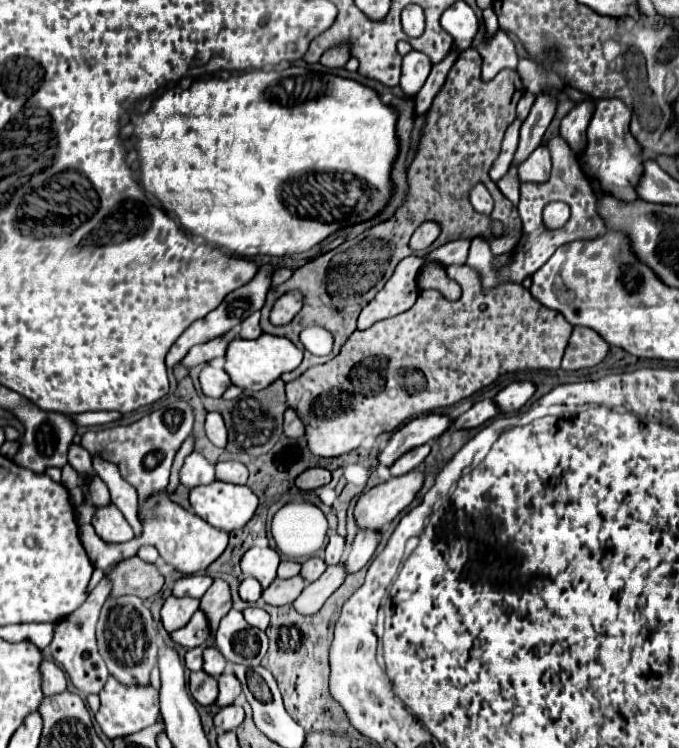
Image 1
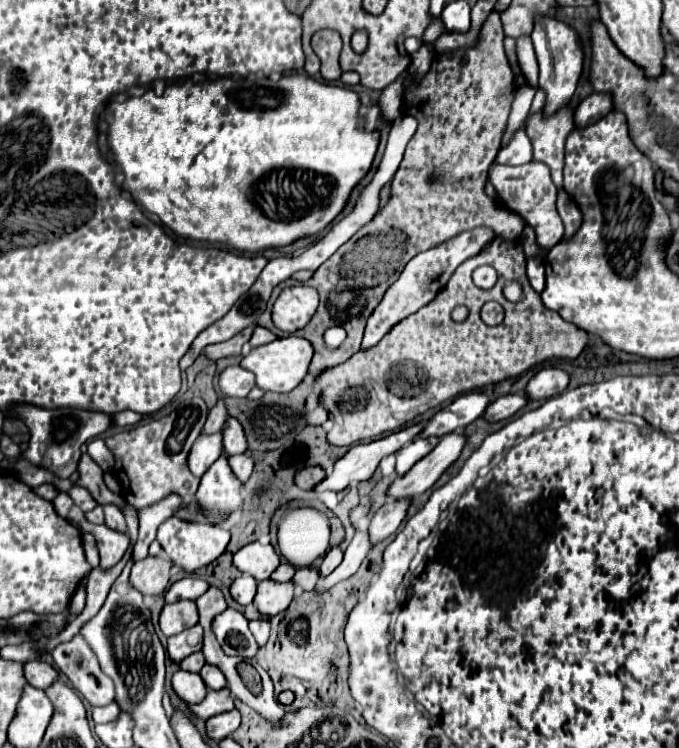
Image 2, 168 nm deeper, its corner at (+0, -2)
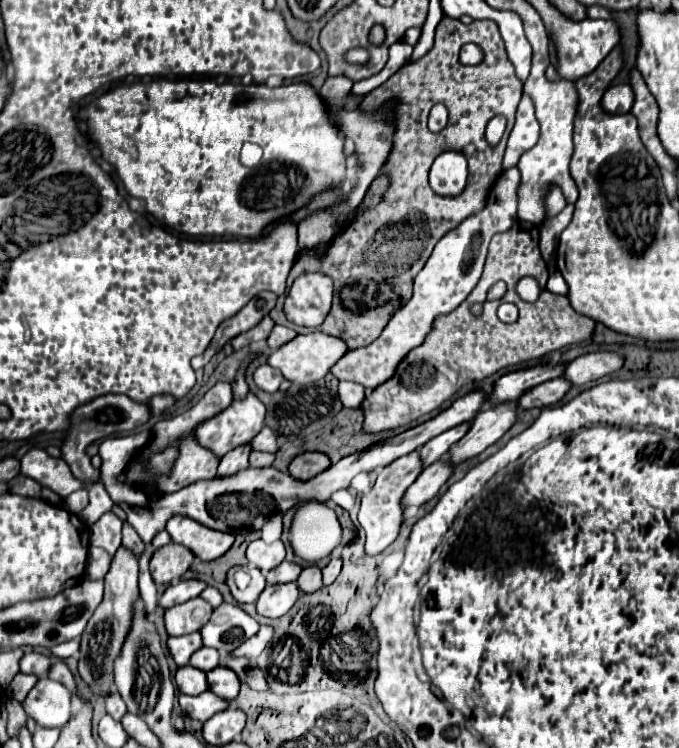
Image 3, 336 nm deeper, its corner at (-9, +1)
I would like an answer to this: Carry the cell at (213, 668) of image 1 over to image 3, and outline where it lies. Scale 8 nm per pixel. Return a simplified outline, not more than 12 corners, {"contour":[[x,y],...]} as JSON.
{"contour":[[216,666],[208,674],[210,690],[234,700],[240,690],[236,672]]}

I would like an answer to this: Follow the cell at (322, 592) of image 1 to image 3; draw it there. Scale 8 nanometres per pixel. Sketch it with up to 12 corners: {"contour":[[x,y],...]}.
{"contour":[[418,452],[388,464],[362,498],[366,554],[400,530],[404,490],[418,478]]}

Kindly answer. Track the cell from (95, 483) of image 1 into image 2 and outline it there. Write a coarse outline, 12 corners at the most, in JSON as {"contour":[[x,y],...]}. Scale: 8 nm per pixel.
{"contour":[[103,505],[105,525],[127,533],[125,517],[115,505]]}

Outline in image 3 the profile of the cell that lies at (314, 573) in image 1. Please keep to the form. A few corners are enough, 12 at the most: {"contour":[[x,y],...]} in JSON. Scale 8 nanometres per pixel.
{"contour":[[306,566],[296,582],[302,592],[322,588],[322,572]]}

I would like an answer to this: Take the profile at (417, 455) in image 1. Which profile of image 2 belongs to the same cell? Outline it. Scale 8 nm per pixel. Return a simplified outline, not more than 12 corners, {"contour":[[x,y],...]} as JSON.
{"contour":[[417,437],[399,449],[397,473],[405,475],[433,451],[437,437]]}

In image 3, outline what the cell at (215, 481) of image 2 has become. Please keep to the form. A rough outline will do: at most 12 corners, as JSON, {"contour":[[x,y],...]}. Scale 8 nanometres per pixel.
{"contour":[[250,446],[222,456],[218,478],[228,478],[250,468]]}

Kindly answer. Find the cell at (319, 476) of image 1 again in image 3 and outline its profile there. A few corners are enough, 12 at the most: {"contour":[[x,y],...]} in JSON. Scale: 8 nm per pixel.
{"contour":[[304,452],[292,460],[288,472],[296,480],[312,480],[330,458],[320,452]]}

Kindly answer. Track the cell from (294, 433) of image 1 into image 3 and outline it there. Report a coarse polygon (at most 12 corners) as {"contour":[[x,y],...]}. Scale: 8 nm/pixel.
{"contour":[[340,382],[338,398],[344,408],[358,408],[364,386]]}

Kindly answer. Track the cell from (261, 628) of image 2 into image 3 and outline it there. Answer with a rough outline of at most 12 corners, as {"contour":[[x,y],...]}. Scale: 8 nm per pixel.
{"contour":[[260,626],[236,656],[258,658],[272,642],[274,628]]}

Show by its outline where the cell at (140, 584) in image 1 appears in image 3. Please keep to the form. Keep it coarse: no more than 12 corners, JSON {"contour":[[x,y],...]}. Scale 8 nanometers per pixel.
{"contour":[[174,542],[150,560],[154,584],[168,586],[182,578],[194,554]]}

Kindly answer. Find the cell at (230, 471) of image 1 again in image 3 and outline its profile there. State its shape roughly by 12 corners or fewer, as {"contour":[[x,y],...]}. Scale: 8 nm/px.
{"contour":[[250,452],[252,468],[266,468],[274,462],[274,454]]}

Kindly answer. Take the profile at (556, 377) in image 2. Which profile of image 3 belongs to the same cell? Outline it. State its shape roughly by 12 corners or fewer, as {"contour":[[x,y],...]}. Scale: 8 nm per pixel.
{"contour":[[584,354],[566,364],[562,378],[582,386],[616,372],[622,358]]}

